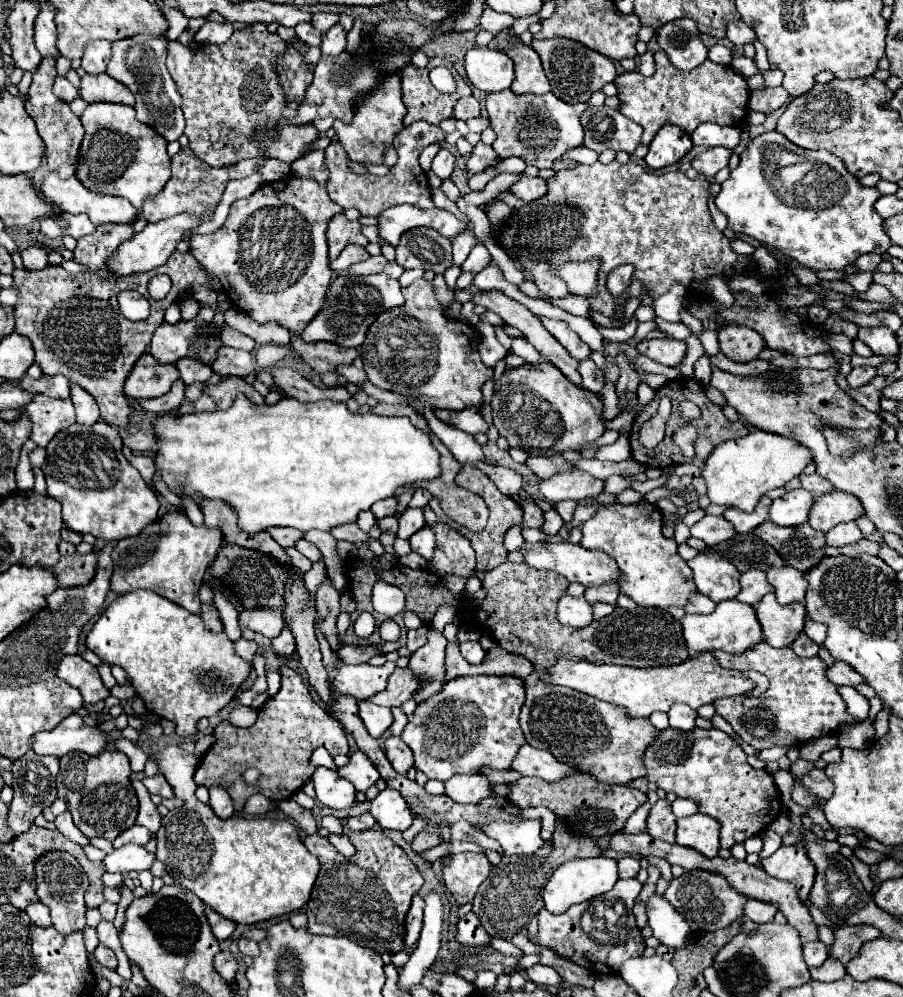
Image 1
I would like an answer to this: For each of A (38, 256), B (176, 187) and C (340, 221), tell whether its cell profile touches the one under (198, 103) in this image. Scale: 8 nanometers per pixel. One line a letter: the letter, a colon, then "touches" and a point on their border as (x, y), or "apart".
A: apart
B: touches (205, 161)
C: apart

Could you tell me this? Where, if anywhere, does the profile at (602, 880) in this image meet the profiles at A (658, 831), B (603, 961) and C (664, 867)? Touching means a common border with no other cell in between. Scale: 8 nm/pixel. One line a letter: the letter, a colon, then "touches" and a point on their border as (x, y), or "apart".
A: apart
B: touches (581, 901)
C: apart

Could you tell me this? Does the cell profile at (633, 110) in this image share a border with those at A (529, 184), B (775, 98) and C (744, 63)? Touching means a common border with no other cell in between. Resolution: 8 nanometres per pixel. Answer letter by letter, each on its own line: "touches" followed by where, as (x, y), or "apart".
A: apart
B: touches (748, 100)
C: touches (738, 72)

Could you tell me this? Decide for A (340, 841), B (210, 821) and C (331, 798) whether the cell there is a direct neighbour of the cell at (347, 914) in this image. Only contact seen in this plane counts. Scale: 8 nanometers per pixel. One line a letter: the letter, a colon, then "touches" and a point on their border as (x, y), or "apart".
A: touches (340, 851)
B: touches (318, 870)
C: apart

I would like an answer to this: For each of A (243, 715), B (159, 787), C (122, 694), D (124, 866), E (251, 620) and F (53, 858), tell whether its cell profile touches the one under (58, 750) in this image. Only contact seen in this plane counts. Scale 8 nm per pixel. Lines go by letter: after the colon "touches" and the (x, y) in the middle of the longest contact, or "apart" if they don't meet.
A: apart
B: apart
C: apart
D: apart
E: apart
F: apart

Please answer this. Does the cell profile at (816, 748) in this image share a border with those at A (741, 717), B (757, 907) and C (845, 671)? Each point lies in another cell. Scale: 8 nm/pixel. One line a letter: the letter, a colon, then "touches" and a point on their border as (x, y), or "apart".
A: touches (815, 738)
B: apart
C: apart

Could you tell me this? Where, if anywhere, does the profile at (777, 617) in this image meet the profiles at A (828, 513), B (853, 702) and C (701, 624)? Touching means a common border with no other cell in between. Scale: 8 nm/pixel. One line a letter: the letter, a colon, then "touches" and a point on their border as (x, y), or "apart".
A: apart
B: apart
C: touches (759, 622)

